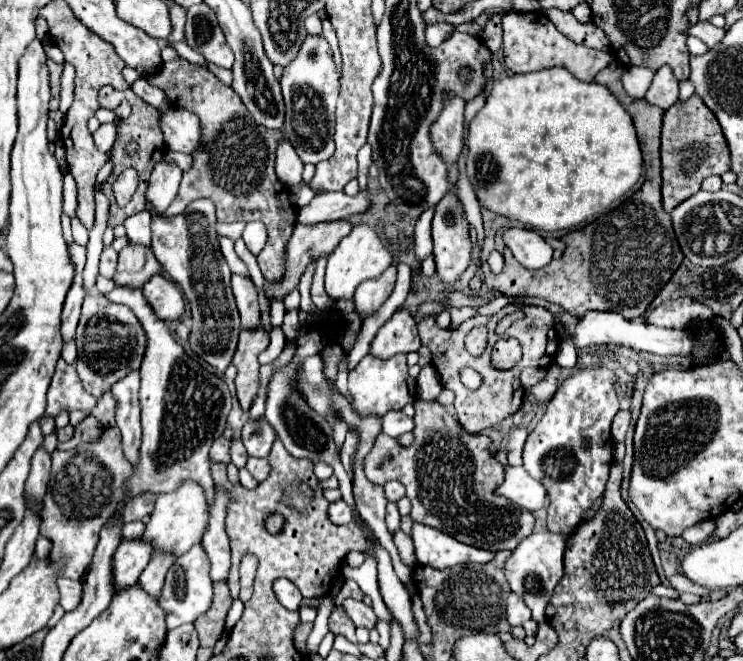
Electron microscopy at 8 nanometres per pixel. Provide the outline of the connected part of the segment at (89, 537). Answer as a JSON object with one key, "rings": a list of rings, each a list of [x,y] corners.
{"rings":[[[118,428],[104,430],[104,436],[96,444],[80,444],[74,450],[56,450],[52,454],[52,476],[40,514],[40,534],[52,540],[52,558],[66,558],[62,576],[72,580],[84,578],[98,544],[98,532],[122,500],[124,480],[130,474],[132,464],[122,452]]]}

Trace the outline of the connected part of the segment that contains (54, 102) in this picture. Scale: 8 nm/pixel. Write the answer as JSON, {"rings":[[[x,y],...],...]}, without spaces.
{"rings":[[[48,60],[48,70],[50,70],[50,88],[52,88],[52,100],[50,100],[50,108],[58,108],[60,104],[60,76],[62,76],[62,64],[56,64],[52,60]]]}

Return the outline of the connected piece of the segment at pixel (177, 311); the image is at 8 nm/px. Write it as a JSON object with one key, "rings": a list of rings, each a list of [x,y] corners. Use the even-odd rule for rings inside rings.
{"rings":[[[162,274],[152,276],[146,284],[144,284],[144,296],[150,302],[150,306],[154,308],[154,314],[166,322],[174,322],[180,320],[186,308],[184,296],[180,292],[180,288],[164,278]]]}

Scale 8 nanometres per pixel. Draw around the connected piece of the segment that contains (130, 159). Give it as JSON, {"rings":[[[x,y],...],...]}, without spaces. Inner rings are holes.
{"rings":[[[104,86],[104,88],[100,90],[100,96],[98,96],[100,106],[116,106],[116,98],[126,98],[126,100],[132,104],[132,114],[130,114],[130,118],[120,120],[120,136],[118,136],[118,140],[114,142],[112,150],[110,150],[110,154],[114,156],[114,170],[112,170],[112,176],[108,178],[108,182],[104,184],[104,186],[106,186],[104,192],[110,194],[110,218],[108,218],[108,224],[110,224],[110,226],[118,226],[118,224],[124,222],[126,216],[146,210],[146,184],[148,184],[148,178],[150,178],[150,172],[152,172],[154,164],[156,164],[158,160],[162,160],[162,156],[164,156],[164,136],[162,136],[162,128],[160,128],[160,116],[162,116],[162,112],[160,112],[158,108],[146,104],[144,100],[140,100],[140,98],[132,92],[132,88],[124,90],[124,92],[118,92],[118,90],[114,90],[112,86]],[[130,142],[136,142],[136,146],[138,146],[136,154],[128,154],[126,148],[128,148]],[[126,168],[134,168],[134,170],[138,172],[138,188],[136,188],[134,196],[130,198],[130,202],[128,202],[126,206],[118,206],[118,204],[116,204],[116,198],[114,198],[114,192],[112,192],[112,184],[116,182],[116,178],[118,178]]]}

